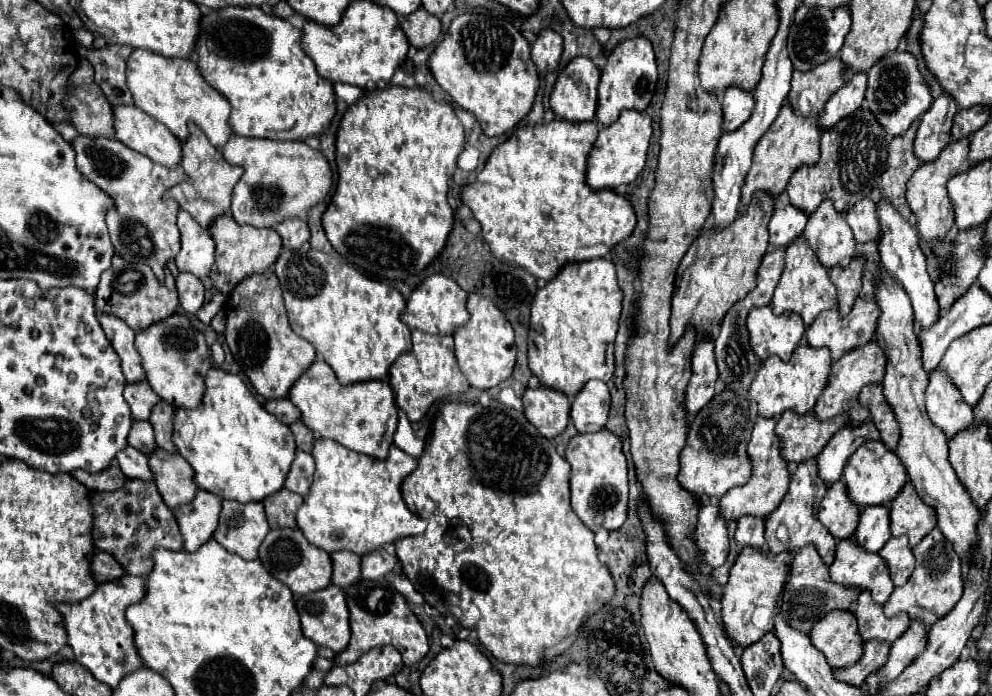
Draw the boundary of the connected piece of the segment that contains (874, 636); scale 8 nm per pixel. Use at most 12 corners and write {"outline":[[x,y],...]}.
{"outline":[[868,592],[854,616],[864,642],[892,644],[910,626],[906,614],[886,618]]}

